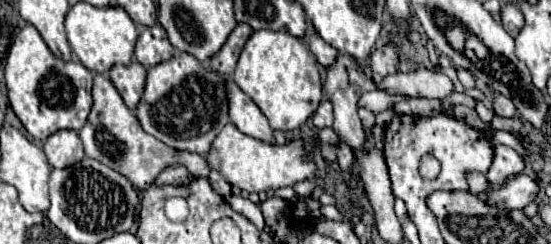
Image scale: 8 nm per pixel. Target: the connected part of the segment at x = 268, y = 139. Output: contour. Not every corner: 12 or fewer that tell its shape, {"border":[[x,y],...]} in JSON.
{"border":[[229,81],[229,117],[245,135],[275,145],[261,109]]}

